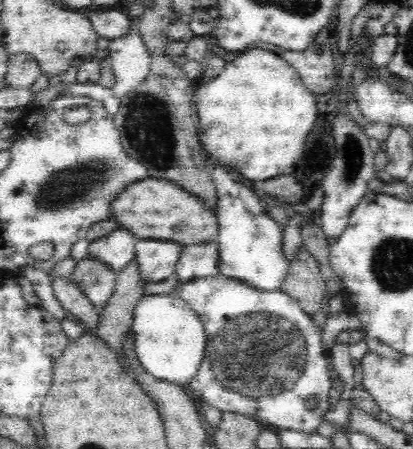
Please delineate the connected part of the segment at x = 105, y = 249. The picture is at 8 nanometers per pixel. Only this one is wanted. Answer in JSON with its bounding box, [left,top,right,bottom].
[88,228,137,273]

